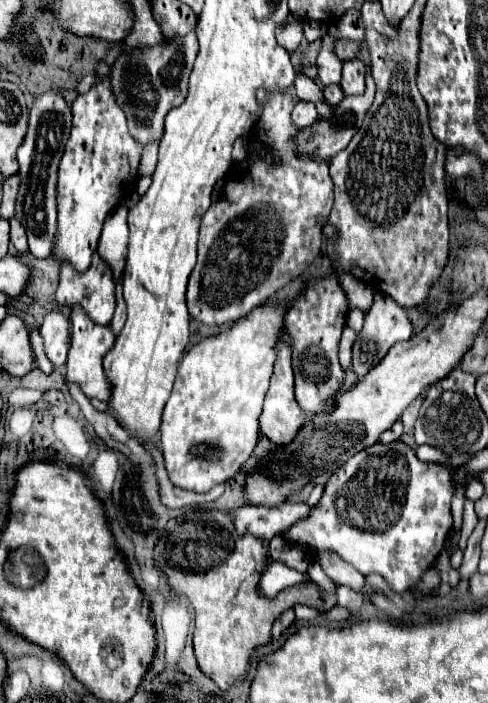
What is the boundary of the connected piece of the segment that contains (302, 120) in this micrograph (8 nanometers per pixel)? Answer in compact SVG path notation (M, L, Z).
M298 101L294 111L292 111L292 121L296 123L296 127L304 129L304 127L312 127L318 121L318 111L314 103L306 103L306 101Z

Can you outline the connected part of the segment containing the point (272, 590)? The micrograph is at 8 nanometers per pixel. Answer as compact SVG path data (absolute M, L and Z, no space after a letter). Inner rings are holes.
M272 561L266 565L266 571L260 579L260 589L266 597L274 597L278 595L284 587L288 585L296 585L296 583L302 583L302 581L308 581L310 577L302 571L296 571L296 569L290 569L286 567L284 563L278 563L278 561Z

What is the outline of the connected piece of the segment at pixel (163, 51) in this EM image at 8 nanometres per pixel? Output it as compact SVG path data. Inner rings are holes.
M188 33L184 37L176 37L172 43L162 43L158 47L152 47L144 53L128 53L126 47L124 47L124 53L120 55L120 59L112 65L112 91L120 103L120 107L124 109L126 117L128 117L128 127L130 127L130 133L132 137L142 145L146 147L146 143L150 139L160 139L162 135L162 127L164 127L164 115L176 107L176 105L182 105L186 95L188 95L188 77L190 77L190 71L192 71L192 65L194 65L194 59L196 59L196 53L198 53L198 39L196 39L196 33Z

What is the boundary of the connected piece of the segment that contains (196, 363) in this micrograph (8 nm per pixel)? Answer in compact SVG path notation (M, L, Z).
M274 301L260 303L256 311L250 311L248 315L234 321L234 325L228 331L208 337L196 343L194 347L190 347L188 353L184 353L178 365L178 375L174 381L172 395L162 413L162 427L160 427L160 449L166 459L166 471L178 487L208 491L216 483L234 479L234 475L252 455L258 443L258 431L260 431L258 415L262 411L262 399L268 391L276 345L284 337L286 311L288 309L282 303L274 303Z

